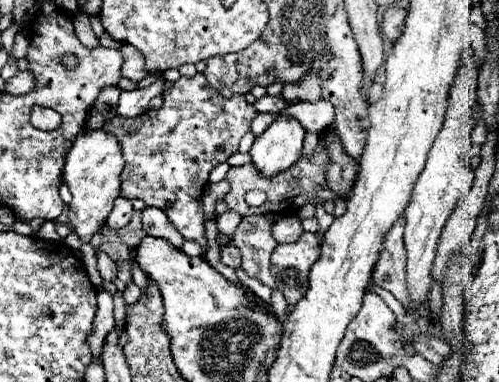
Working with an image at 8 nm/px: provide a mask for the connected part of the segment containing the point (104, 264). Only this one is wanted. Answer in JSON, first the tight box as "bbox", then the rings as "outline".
{"bbox":[97,251,117,283],"outline":[[[99,251],[97,255],[99,255],[99,265],[97,265],[97,267],[99,267],[101,277],[103,277],[105,281],[115,283],[115,279],[117,279],[117,265],[113,263],[113,259],[111,259],[107,253]]]}

